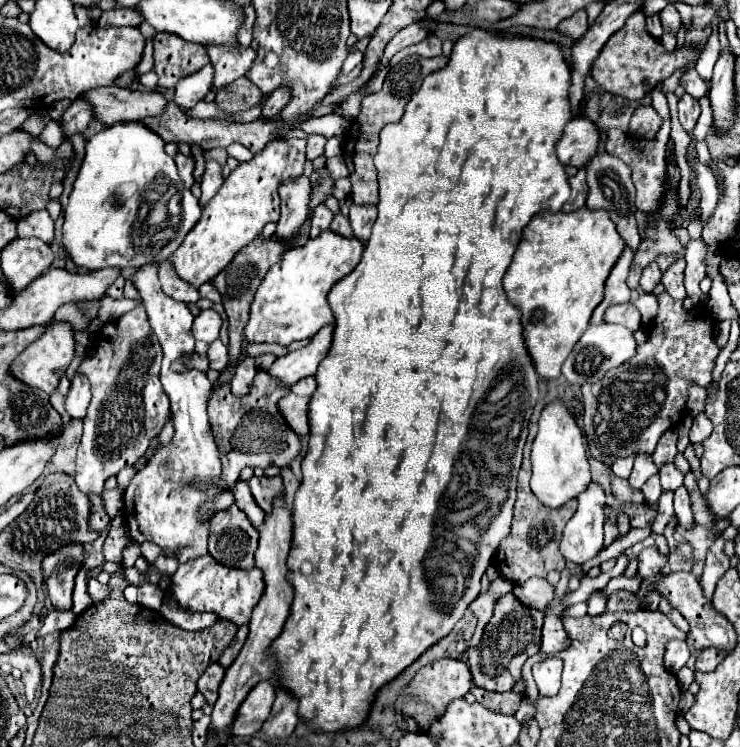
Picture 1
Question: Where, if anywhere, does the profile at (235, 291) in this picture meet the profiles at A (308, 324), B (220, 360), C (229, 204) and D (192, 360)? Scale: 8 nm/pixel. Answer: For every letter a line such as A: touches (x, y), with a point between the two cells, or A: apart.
A: touches (254, 294)
B: touches (227, 356)
C: touches (234, 256)
D: apart

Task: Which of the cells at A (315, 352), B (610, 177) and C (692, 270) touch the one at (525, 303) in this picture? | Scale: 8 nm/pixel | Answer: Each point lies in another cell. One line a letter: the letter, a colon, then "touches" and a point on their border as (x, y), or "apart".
A: apart
B: touches (610, 219)
C: apart

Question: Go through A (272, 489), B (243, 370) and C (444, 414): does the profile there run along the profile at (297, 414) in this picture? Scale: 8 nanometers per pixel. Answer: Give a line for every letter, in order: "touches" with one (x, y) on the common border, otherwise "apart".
A: apart
B: apart
C: touches (307, 413)

